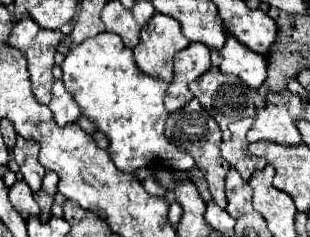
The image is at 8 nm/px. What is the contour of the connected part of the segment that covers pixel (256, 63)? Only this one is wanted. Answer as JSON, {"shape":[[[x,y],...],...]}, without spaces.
{"shape":[[[231,33],[227,35],[225,45],[219,49],[221,65],[219,69],[229,75],[237,75],[247,87],[259,89],[267,77],[267,59],[249,47],[243,47]]]}

